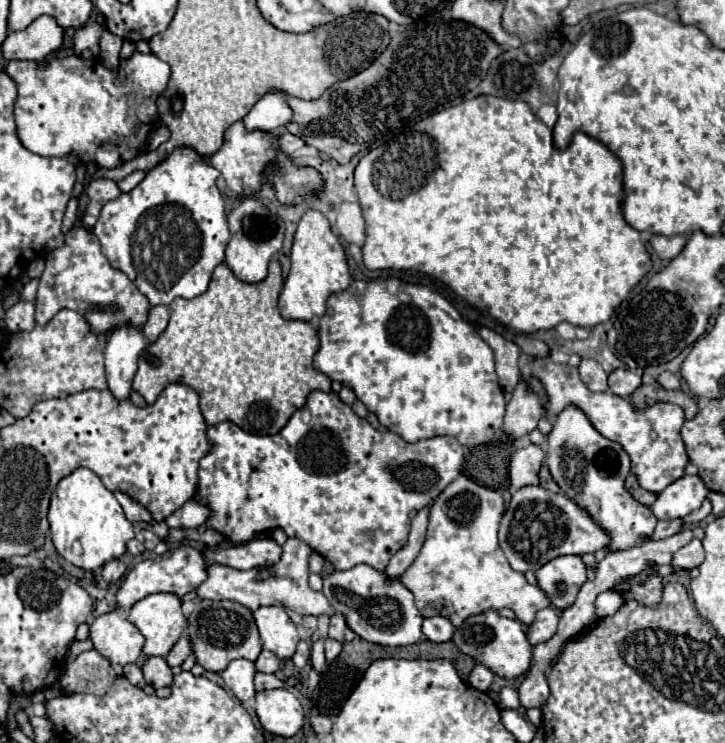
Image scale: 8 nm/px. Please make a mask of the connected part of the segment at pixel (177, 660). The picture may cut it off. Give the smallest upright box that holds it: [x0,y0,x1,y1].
[165,635,189,667]

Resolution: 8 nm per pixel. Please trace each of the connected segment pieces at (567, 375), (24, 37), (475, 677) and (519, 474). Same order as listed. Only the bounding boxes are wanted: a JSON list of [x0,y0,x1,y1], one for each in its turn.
[[521,357,689,495],[1,15,63,61],[469,665,493,691],[509,445,545,491]]

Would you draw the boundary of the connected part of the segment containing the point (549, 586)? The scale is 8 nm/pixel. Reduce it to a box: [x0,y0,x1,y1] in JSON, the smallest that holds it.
[537,555,587,609]

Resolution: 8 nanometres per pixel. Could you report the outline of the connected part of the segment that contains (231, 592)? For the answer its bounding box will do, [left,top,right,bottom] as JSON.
[196,537,341,615]

